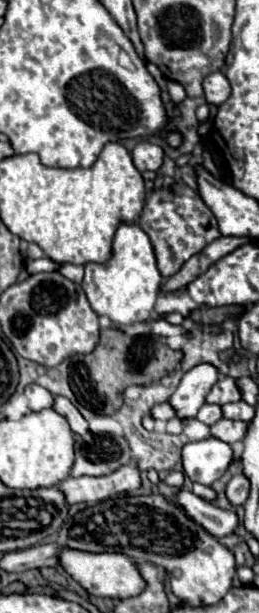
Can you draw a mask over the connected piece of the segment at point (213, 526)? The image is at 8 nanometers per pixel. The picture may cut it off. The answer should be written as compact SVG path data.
M179 492L175 496L175 502L187 512L189 518L193 518L197 524L201 524L215 538L231 536L239 526L239 516L233 508L231 510L217 508L217 506L201 500L195 494L191 494L191 500L189 500L189 496L185 496L183 492Z

